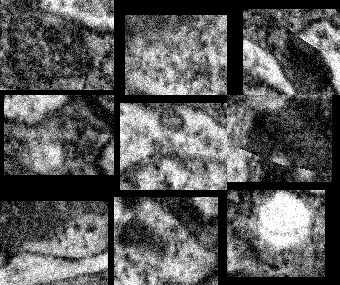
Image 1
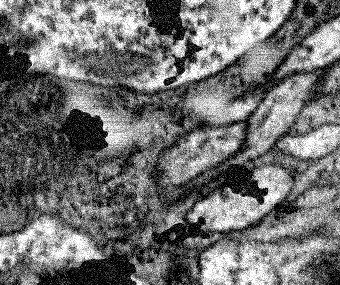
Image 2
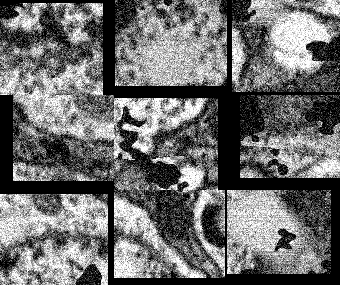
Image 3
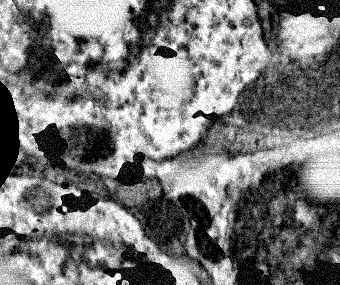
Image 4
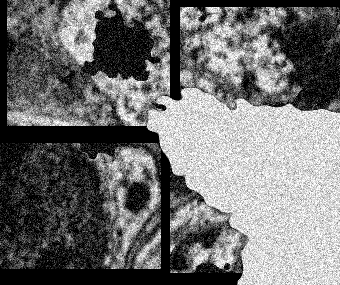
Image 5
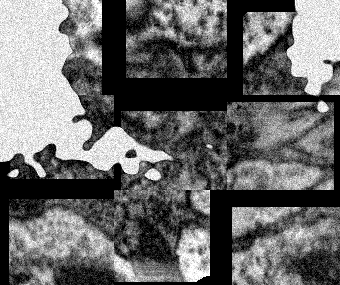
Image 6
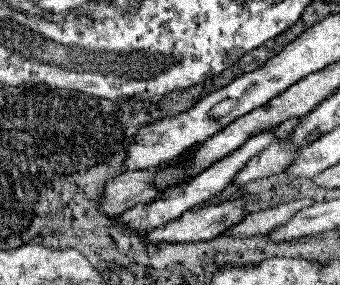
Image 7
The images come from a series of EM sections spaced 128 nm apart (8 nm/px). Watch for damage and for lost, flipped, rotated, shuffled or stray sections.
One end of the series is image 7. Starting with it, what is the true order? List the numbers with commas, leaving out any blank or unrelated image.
7, 2, 6, 1, 3, 4, 5

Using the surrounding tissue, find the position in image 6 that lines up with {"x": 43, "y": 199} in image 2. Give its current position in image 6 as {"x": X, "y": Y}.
{"x": 52, "y": 208}

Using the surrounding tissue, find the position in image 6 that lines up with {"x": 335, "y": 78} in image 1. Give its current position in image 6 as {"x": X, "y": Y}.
{"x": 176, "y": 251}

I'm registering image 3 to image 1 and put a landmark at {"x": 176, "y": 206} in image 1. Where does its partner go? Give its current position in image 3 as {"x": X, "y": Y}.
{"x": 180, "y": 3}

